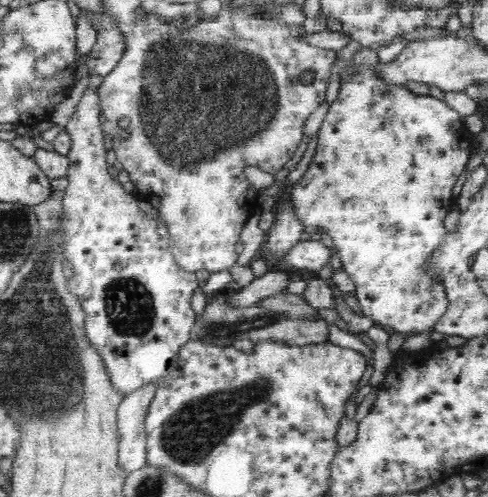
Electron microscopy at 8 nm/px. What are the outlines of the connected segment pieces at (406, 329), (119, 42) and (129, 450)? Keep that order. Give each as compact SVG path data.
M377 65L361 66L354 76L350 76L346 82L341 84L338 98L329 106L329 111L319 128L315 155L301 179L292 184L287 200L292 203L292 210L308 230L320 230L330 235L333 246L340 254L342 268L354 281L355 294L364 312L362 320L371 319L378 326L390 327L395 333L410 336L411 334L419 335L427 332L435 327L439 318L445 316L449 306L448 293L446 293L446 287L441 283L441 280L435 275L433 264L431 264L431 256L444 238L447 237L448 232L444 228L444 218L446 218L448 212L455 208L452 188L454 188L458 176L464 172L464 168L470 160L472 138L472 133L465 127L457 110L448 106L446 102L430 96L428 92L418 95L402 84L394 84L393 82L388 84L379 76Z
M118 29L97 31L97 40L88 52L88 70L96 76L106 76L114 70L124 52L124 37Z
M147 384L123 397L116 410L119 429L118 469L130 474L147 462L145 418L156 392L156 384Z

